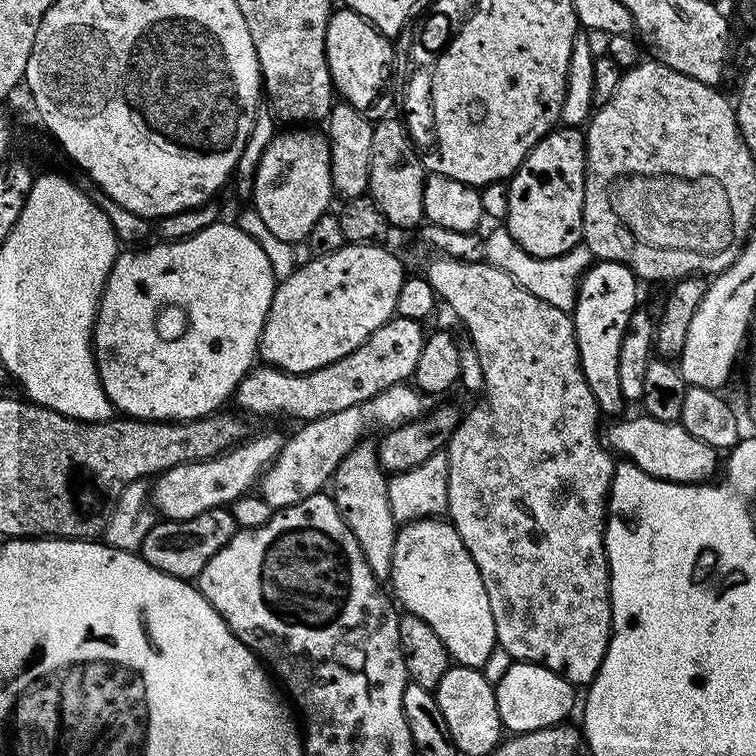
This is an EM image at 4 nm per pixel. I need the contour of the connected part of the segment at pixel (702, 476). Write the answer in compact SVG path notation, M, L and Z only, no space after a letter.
M639 414L633 420L627 418L617 419L608 428L606 432L606 444L613 453L621 452L623 459L629 464L637 464L646 474L650 474L659 480L669 480L675 484L698 484L708 482L713 479L712 475L717 475L718 464L716 468L717 449L706 446L706 442L698 442L694 434L689 434L680 423L671 424L670 422L658 422L658 418L650 418L647 414Z

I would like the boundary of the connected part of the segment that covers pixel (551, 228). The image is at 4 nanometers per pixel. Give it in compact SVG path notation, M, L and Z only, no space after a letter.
M557 126L551 132L547 132L534 147L530 150L530 154L518 166L518 170L507 181L508 197L510 198L510 206L508 207L508 219L506 227L514 241L524 251L528 251L530 255L537 256L540 259L552 259L555 256L566 255L573 247L579 245L584 239L584 183L586 182L586 146L584 145L585 133L579 127Z

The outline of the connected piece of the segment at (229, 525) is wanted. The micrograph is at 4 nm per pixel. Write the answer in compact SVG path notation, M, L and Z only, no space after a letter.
M227 507L211 508L194 518L185 520L165 520L152 525L152 529L142 538L138 555L152 568L162 570L179 580L191 581L199 577L200 571L230 542L230 538L238 531L231 511Z

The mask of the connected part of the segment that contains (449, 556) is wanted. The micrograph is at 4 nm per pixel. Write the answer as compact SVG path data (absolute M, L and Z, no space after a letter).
M444 518L409 520L396 533L394 558L392 559L391 591L404 612L413 612L446 646L448 655L457 665L483 669L492 651L498 647L494 630L494 614L490 614L490 598L486 598L486 586L482 586L482 574L470 558L470 550L458 538L458 530Z

